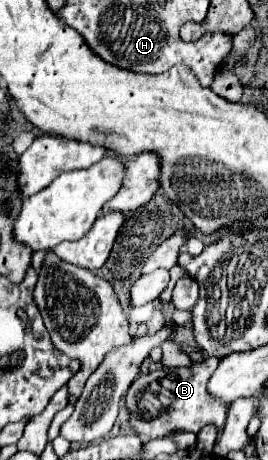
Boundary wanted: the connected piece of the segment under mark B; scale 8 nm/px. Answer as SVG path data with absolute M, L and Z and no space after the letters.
M205 358L203 364L193 364L191 368L161 368L139 374L125 394L131 428L143 438L165 438L177 432L197 434L207 424L215 424L221 432L227 408L207 400L207 380L215 372L217 362L219 358Z

